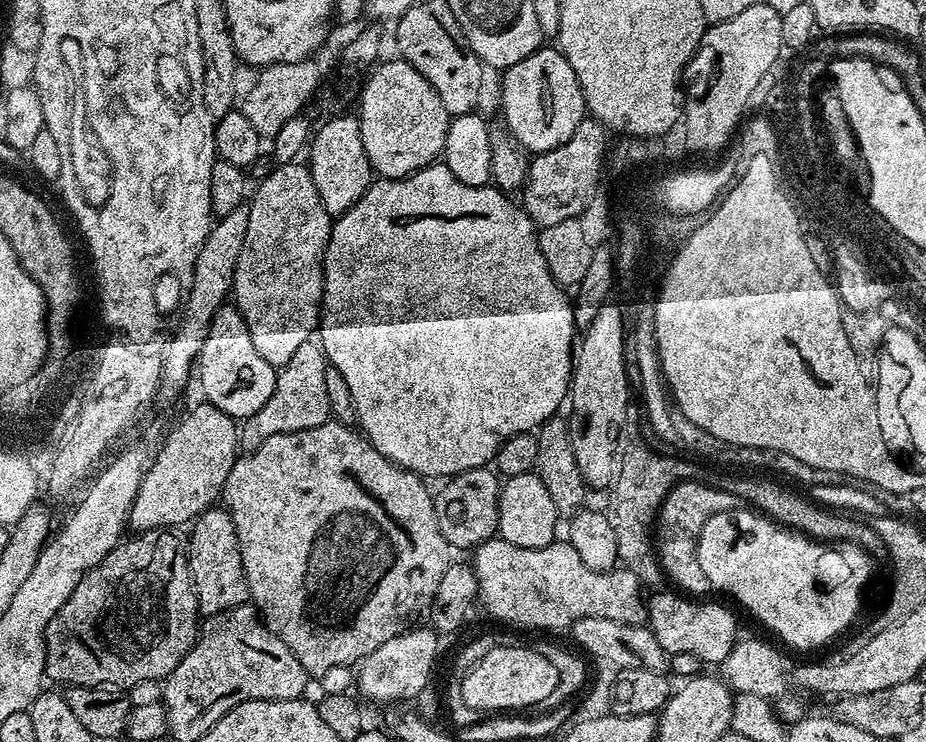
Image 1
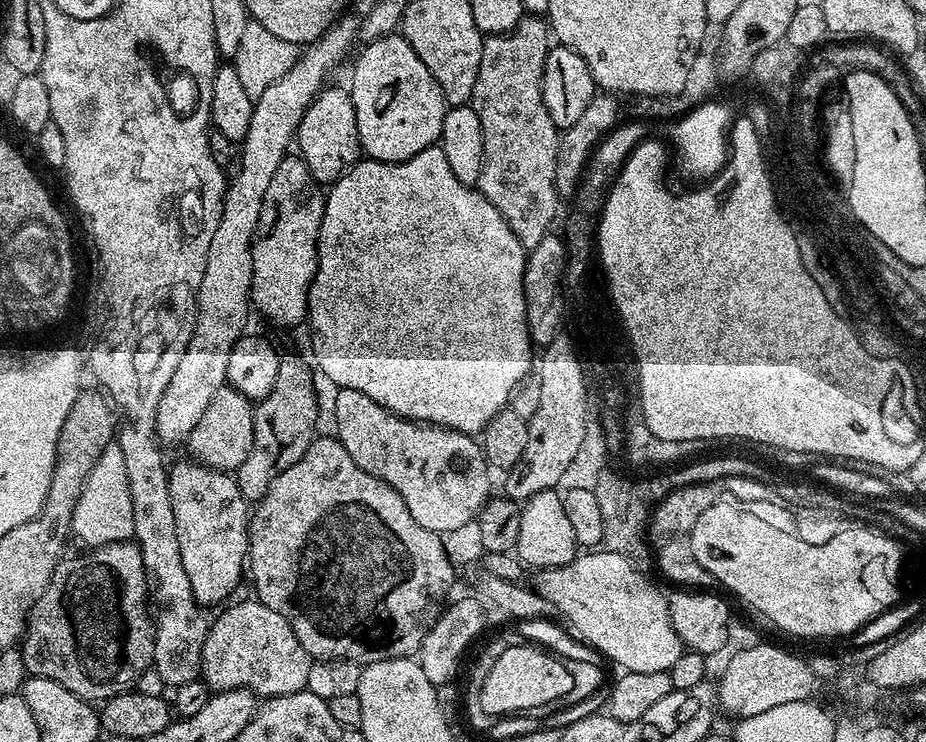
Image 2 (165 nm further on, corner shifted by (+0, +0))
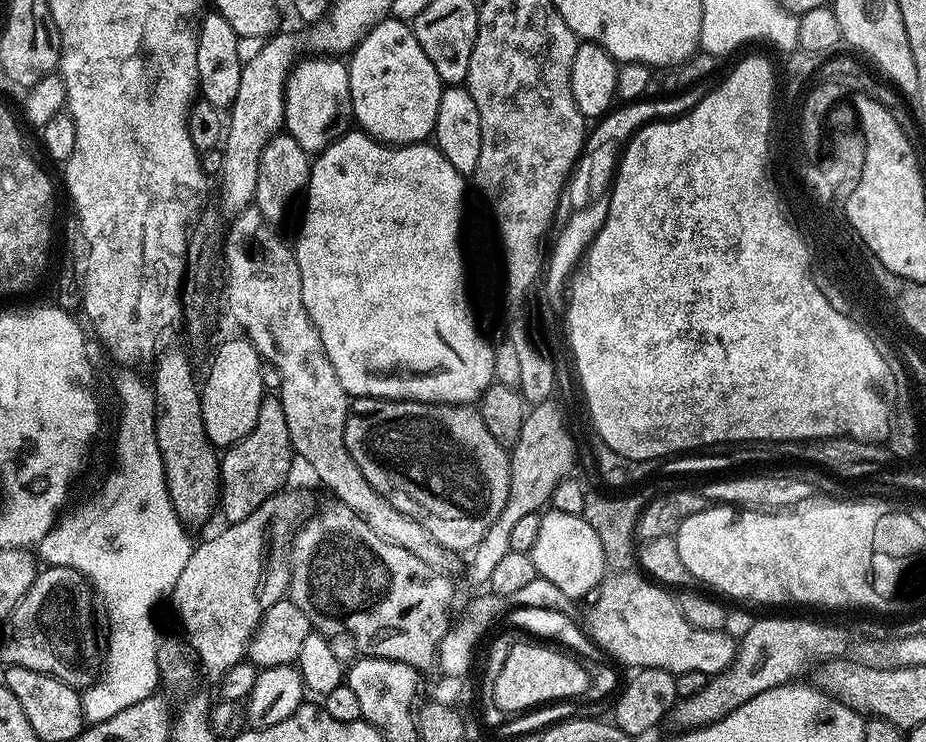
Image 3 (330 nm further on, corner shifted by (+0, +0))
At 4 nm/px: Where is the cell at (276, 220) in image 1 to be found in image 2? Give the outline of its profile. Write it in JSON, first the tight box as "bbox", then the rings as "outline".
{"bbox":[250,154,325,328],"outline":[[[289,154],[274,170],[262,214],[252,237],[252,295],[250,304],[280,328],[303,325],[308,319],[308,291],[316,277],[316,257],[325,193],[299,155]]]}

